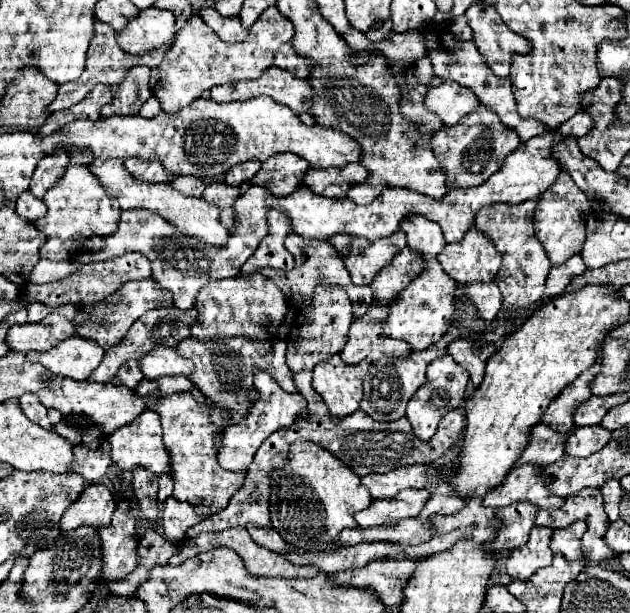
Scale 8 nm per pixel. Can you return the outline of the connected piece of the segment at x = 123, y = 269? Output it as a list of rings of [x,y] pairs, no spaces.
[[[126,253],[126,257],[116,257],[110,261],[102,261],[102,263],[88,263],[82,265],[78,271],[70,273],[68,277],[64,277],[62,281],[54,281],[54,283],[46,283],[46,285],[26,285],[26,293],[32,301],[36,303],[44,303],[48,307],[60,307],[60,305],[92,305],[104,297],[108,297],[110,293],[114,293],[120,285],[124,285],[126,281],[134,281],[134,279],[144,279],[144,277],[152,277],[150,271],[150,261],[142,255],[142,253]]]

